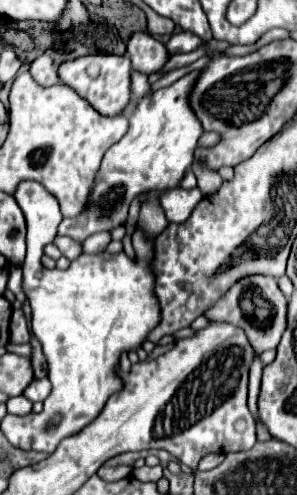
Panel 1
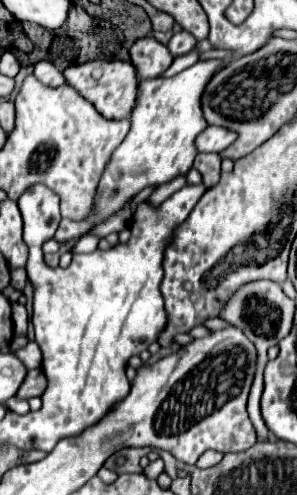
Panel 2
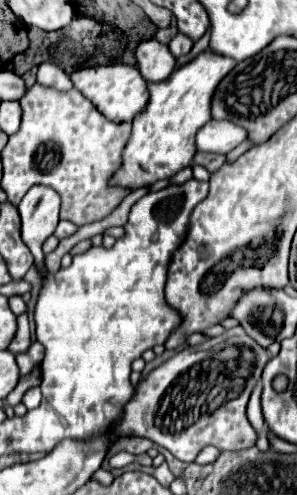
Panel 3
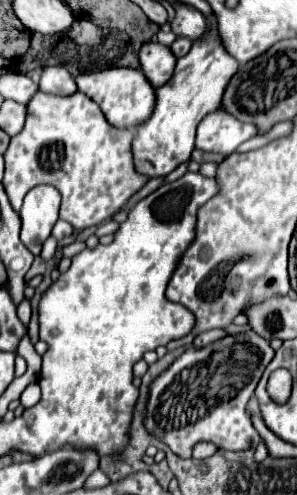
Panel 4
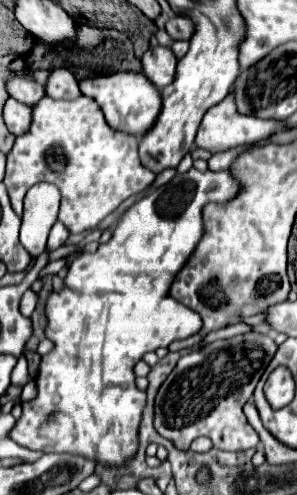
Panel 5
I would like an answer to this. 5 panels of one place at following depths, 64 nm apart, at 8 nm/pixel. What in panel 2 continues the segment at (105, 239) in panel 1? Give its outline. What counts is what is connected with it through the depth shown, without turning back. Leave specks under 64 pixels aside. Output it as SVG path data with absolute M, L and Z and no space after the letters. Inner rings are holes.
M92 234L85 235L78 240L74 248L72 249L73 254L78 253L89 253L93 252L98 248L100 237L94 236Z

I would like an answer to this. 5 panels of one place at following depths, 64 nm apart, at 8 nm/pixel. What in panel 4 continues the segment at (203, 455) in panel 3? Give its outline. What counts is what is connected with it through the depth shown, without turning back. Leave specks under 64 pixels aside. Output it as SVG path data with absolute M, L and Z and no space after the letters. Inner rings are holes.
M198 442L198 444L194 446L194 450L192 450L192 458L202 460L202 458L212 456L214 452L216 452L216 446L214 446L212 442Z

